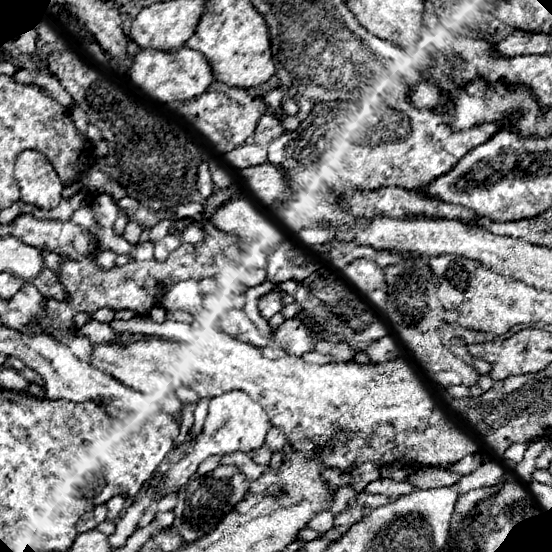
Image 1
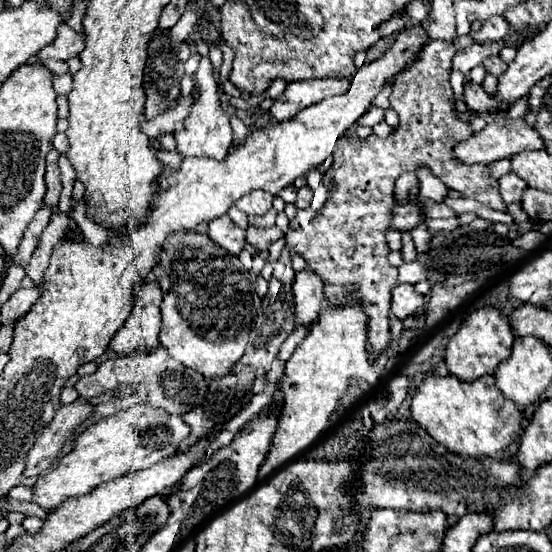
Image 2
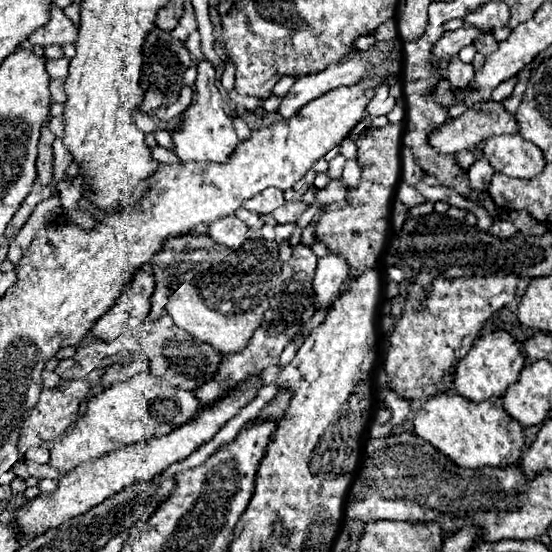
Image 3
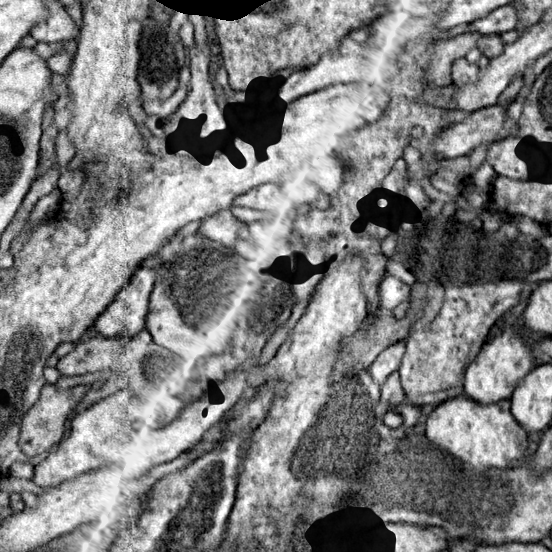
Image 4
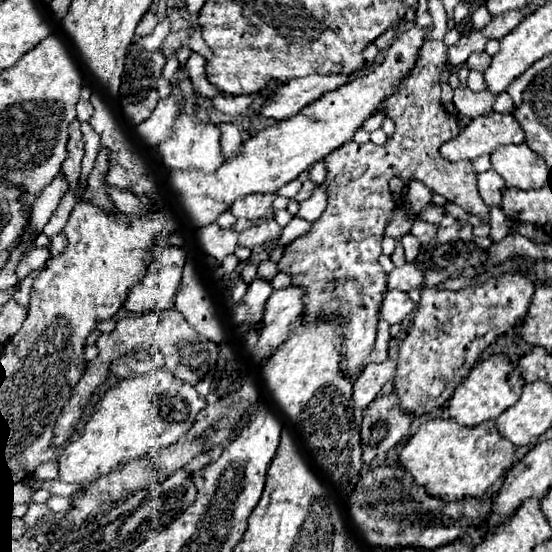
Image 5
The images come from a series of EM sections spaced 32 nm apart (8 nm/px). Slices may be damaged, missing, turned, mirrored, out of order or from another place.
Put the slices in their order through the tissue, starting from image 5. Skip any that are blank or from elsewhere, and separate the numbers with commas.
5, 2, 3, 4, 1

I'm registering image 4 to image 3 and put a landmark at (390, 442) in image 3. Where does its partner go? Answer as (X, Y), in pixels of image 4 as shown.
(401, 447)

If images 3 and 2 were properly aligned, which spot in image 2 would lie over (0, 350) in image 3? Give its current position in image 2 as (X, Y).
(21, 366)

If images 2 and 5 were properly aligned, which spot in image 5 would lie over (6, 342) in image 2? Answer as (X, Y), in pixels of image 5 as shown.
(22, 296)

